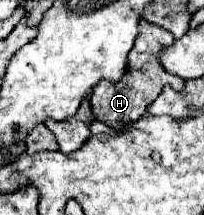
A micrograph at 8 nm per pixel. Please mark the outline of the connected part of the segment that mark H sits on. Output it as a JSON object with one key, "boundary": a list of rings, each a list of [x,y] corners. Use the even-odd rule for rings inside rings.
{"boundary":[[[147,20],[139,22],[139,34],[135,38],[133,50],[129,52],[129,66],[127,66],[123,78],[119,78],[117,82],[97,82],[97,86],[93,86],[91,106],[93,106],[93,114],[101,122],[111,126],[113,130],[123,130],[127,124],[139,120],[147,112],[149,104],[155,100],[155,96],[161,92],[161,88],[169,85],[168,80],[173,75],[161,66],[159,56],[157,56],[159,50],[171,42],[173,42],[173,34],[167,32],[165,28],[149,24]],[[153,84],[161,84],[161,86],[157,90],[153,90]]]}

